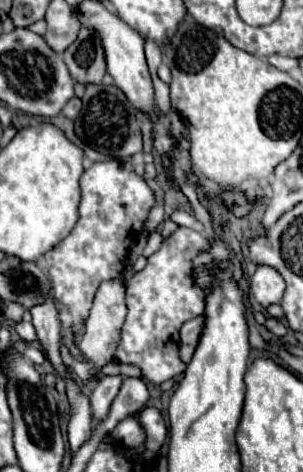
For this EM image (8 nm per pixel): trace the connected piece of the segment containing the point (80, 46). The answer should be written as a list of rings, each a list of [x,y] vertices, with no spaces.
[[[81,26],[77,40],[65,50],[63,60],[71,76],[81,84],[99,84],[107,72],[101,38],[93,28],[87,26]]]

